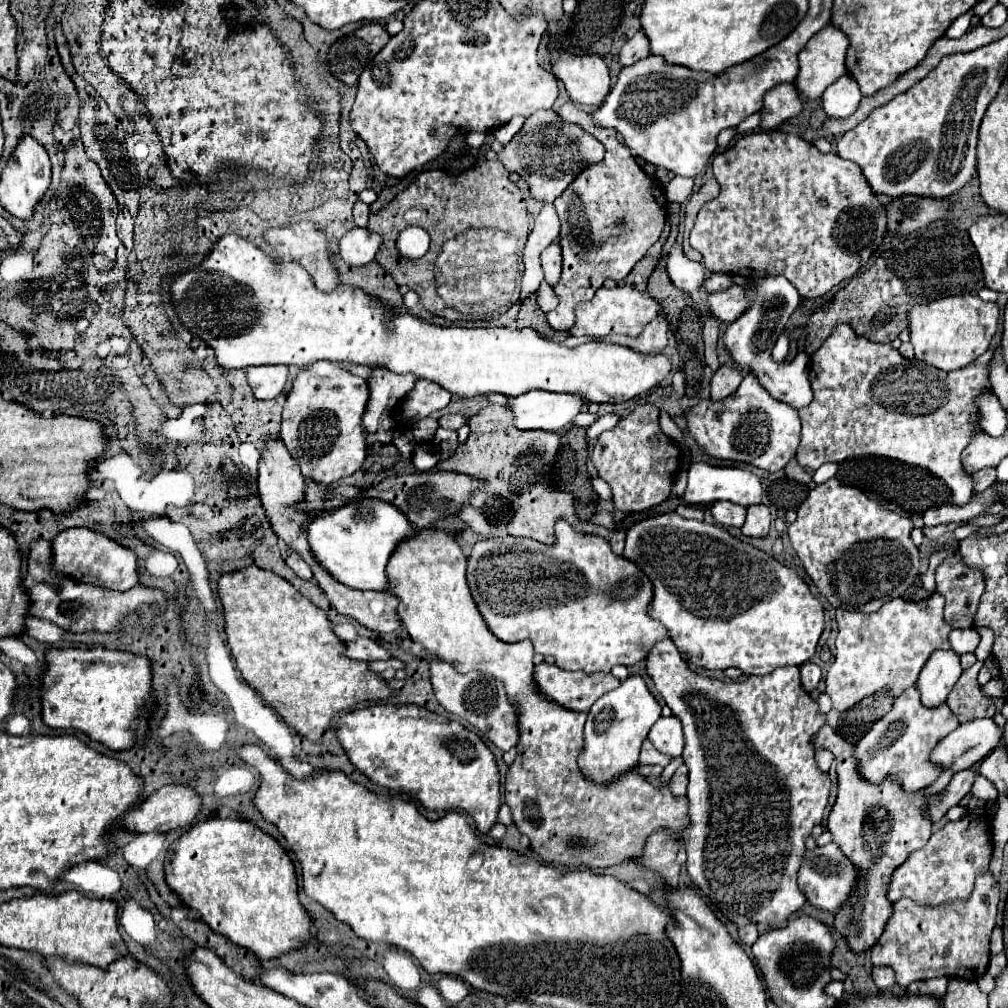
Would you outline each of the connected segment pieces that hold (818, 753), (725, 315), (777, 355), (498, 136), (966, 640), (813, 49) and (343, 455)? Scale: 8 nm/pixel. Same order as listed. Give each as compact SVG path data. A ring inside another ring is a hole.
M817 748L815 750L815 760L817 760L817 766L821 766L821 770L829 772L829 766L833 762L833 754L829 750L825 750L825 748Z
M735 284L719 294L711 294L709 306L711 314L723 324L735 322L737 318L741 318L741 314L745 314L745 306L749 306L749 290Z
M783 334L783 336L779 336L779 342L773 348L773 360L783 362L787 358L787 350L789 350L789 336Z
M515 116L511 122L507 122L501 130L495 130L493 132L493 136L495 136L495 140L497 142L501 142L501 144L507 144L519 130L523 127L526 118L523 116Z
M967 628L967 630L951 630L949 642L951 642L951 648L953 648L957 654L975 652L975 648L977 648L977 644L979 644L979 634L977 634L975 628Z
M829 24L823 30L819 30L807 42L807 46L799 52L799 74L795 78L797 90L801 94L805 94L807 98L821 98L825 88L847 72L847 66L845 66L847 50L849 50L849 38L847 38L847 34L843 34L841 28Z
M321 360L305 370L299 370L283 408L281 442L289 446L289 452L295 452L305 478L329 486L361 470L367 458L367 430L363 428L367 402L367 380L347 372L335 362Z

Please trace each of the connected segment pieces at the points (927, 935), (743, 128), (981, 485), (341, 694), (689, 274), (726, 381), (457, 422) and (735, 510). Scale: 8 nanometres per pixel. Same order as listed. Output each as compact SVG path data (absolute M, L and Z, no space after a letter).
M991 872L979 874L969 900L947 902L939 908L923 908L913 900L897 900L893 904L893 916L889 918L885 932L871 948L871 962L875 968L891 967L896 982L907 988L915 980L929 978L963 978L979 980L989 962L989 934L995 926L999 902L999 888L993 884Z
M761 112L751 114L751 118L745 118L745 120L743 120L743 122L737 126L737 132L739 132L739 134L751 132L751 130L755 130L759 124L761 124Z
M995 468L979 470L979 472L973 476L973 482L975 482L975 492L987 490L987 488L995 482Z
M249 566L241 572L223 574L217 584L219 598L225 610L225 632L231 654L237 662L237 668L245 682L259 692L259 696L273 706L289 728L311 742L319 742L327 728L331 726L333 716L341 716L345 710L355 708L363 702L387 702L393 698L393 690L387 686L381 674L369 670L367 662L357 662L347 658L345 644L335 636L327 614L317 608L309 598L305 598L291 582L273 572Z
M675 242L673 248L669 250L667 272L669 272L671 282L683 292L693 292L693 290L703 288L703 282L705 282L703 264L685 258L682 245L679 242Z
M727 364L719 366L719 370L713 374L713 380L711 380L711 398L721 400L733 394L741 384L741 380L743 376L735 366L727 366Z
M443 414L439 418L439 426L449 428L449 430L457 430L459 426L463 426L467 422L467 418L469 416L465 416L465 414Z
M713 502L711 504L711 516L721 526L741 528L745 524L745 508L737 506L733 502Z

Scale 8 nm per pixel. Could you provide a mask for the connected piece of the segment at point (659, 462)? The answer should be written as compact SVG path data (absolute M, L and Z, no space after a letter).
M641 404L619 424L603 432L593 448L593 464L599 476L613 490L613 504L623 512L641 512L657 506L669 498L681 450L659 428L659 408L655 404Z

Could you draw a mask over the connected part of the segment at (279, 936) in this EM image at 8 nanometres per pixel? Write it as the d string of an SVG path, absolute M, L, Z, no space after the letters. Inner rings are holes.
M211 818L195 824L173 846L173 858L165 864L165 878L171 890L177 892L183 904L199 912L209 928L233 944L251 950L259 960L275 960L283 954L299 950L305 942L313 940L313 918L303 908L297 896L297 874L285 848L269 834L259 830L247 820Z

